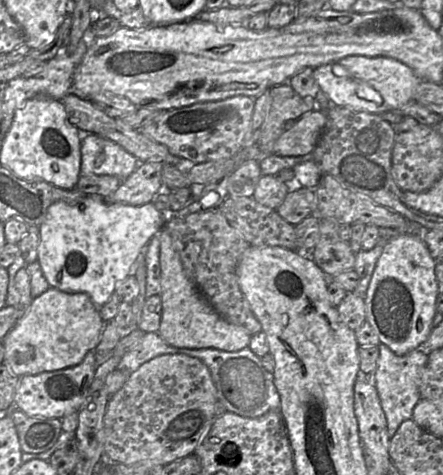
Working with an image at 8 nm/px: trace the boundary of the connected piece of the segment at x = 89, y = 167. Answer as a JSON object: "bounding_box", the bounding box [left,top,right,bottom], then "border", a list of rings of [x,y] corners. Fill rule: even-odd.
{"bounding_box":[80,134,138,181],"border":[[[94,134],[82,137],[80,176],[110,175],[124,181],[138,165],[138,159],[119,144]]]}

